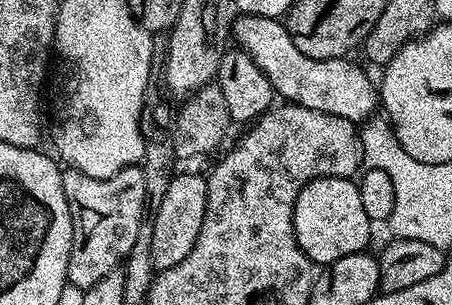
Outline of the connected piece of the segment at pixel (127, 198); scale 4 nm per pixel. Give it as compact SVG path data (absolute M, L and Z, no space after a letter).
M140 166L128 167L115 177L96 179L87 173L65 169L61 172L63 197L67 197L73 218L73 244L67 261L67 283L70 288L84 289L114 274L131 253L138 236L143 213L143 173Z

